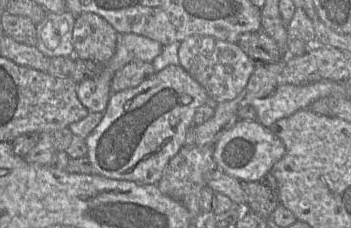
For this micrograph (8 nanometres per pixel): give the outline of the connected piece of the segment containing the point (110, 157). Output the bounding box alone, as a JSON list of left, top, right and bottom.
[85,65,210,184]

